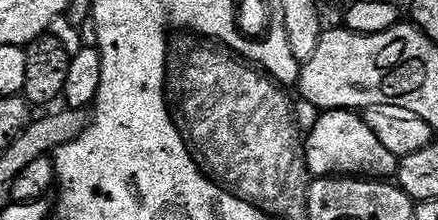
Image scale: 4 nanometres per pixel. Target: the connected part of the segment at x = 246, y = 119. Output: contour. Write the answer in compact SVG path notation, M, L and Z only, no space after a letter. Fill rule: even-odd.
M183 43L175 52L170 52L165 80L175 125L195 159L195 164L211 182L219 184L223 190L230 191L238 199L247 200L251 191L269 192L281 189L289 181L288 175L295 167L295 158L298 155L300 158L301 155L301 131L299 135L295 128L291 103L283 96L286 95L284 88L258 70L252 69L246 62L222 50L209 52L206 59L203 56L204 44L199 43Z

